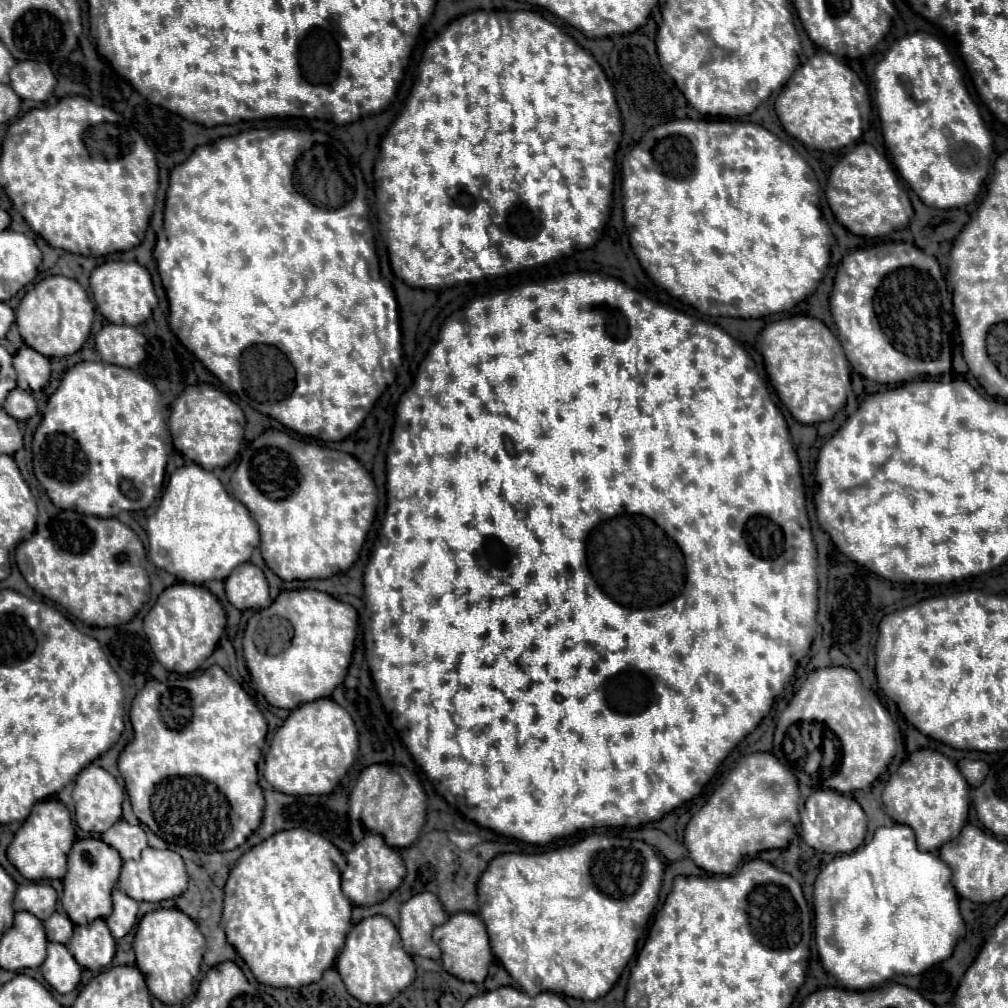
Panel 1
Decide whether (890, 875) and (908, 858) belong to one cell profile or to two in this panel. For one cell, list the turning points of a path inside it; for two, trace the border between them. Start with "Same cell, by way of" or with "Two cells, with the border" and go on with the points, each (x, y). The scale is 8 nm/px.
Same cell, by way of (902, 873)

